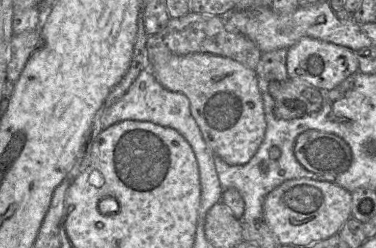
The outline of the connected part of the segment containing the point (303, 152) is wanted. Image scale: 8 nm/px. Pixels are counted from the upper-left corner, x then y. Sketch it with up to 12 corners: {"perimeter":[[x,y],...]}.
{"perimeter":[[319,130],[301,133],[297,161],[316,174],[352,162],[347,142]]}

